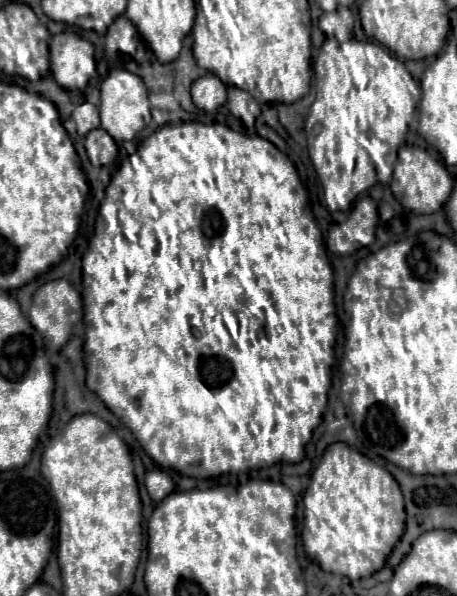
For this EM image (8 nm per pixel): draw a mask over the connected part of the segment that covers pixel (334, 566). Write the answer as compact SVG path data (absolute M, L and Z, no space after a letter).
M346 443L326 447L303 495L302 543L324 571L362 579L382 569L404 531L404 499L394 477Z

